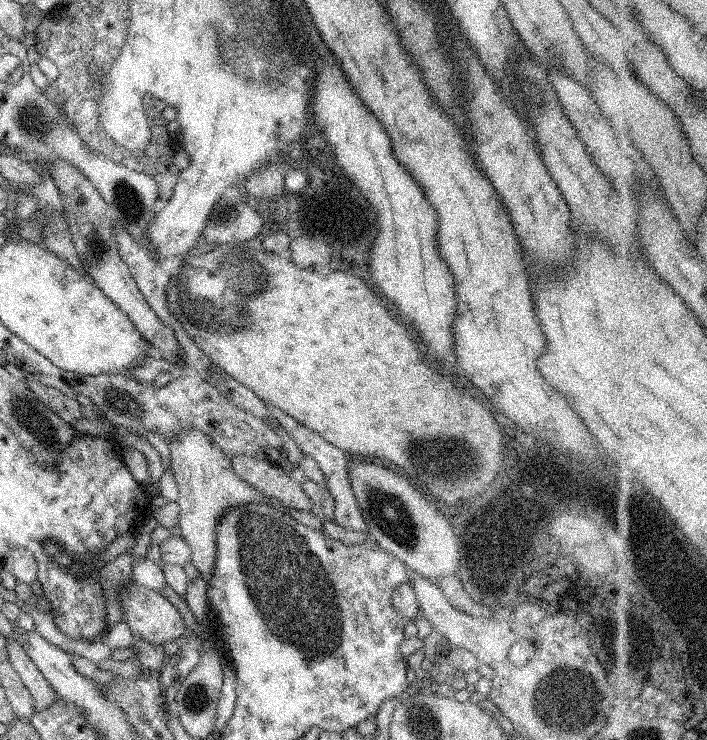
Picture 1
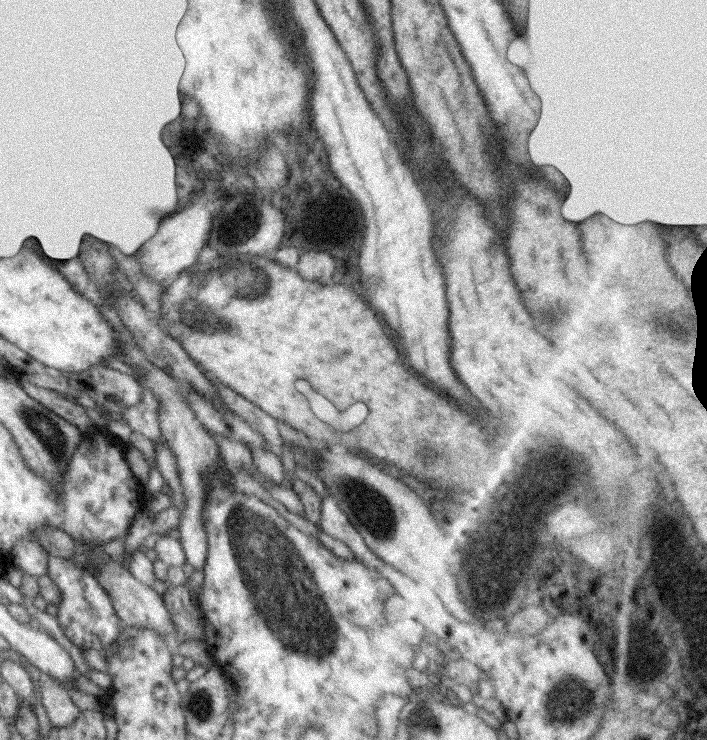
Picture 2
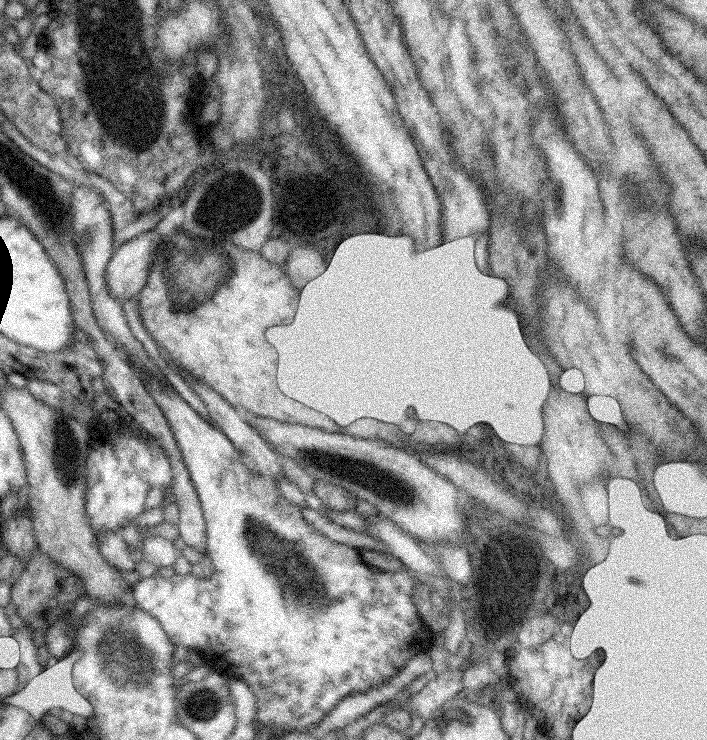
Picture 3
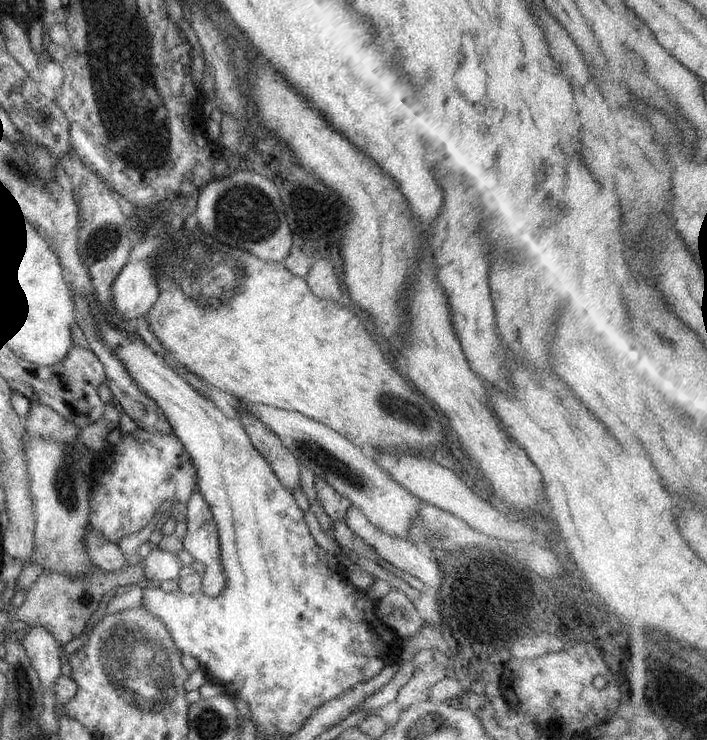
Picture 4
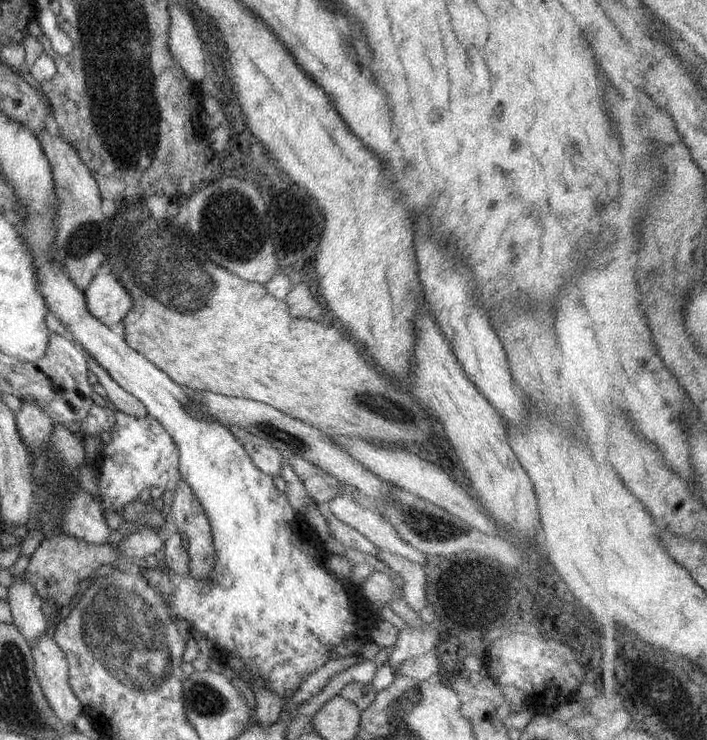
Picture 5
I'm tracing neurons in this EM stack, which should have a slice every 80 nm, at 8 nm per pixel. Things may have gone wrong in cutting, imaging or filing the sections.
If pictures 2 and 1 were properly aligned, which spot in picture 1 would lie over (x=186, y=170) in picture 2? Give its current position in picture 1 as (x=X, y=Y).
(x=176, y=166)

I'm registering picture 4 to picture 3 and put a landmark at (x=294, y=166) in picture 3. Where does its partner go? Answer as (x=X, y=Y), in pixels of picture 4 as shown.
(x=300, y=184)

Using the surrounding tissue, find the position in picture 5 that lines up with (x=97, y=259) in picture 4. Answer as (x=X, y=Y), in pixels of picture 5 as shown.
(x=75, y=258)

